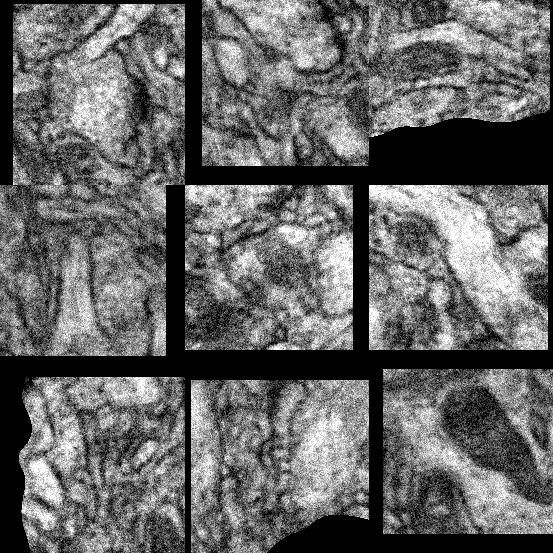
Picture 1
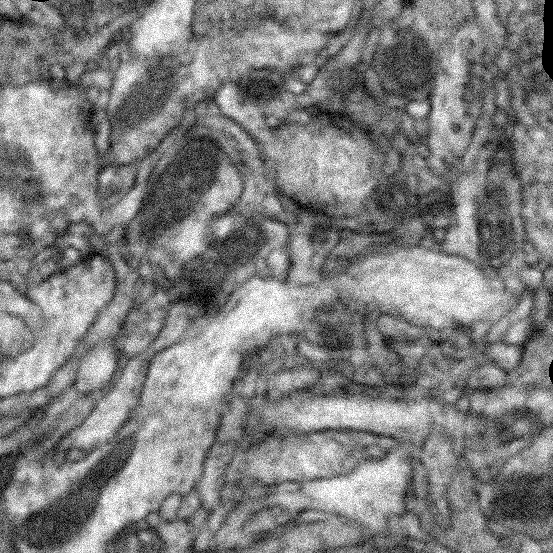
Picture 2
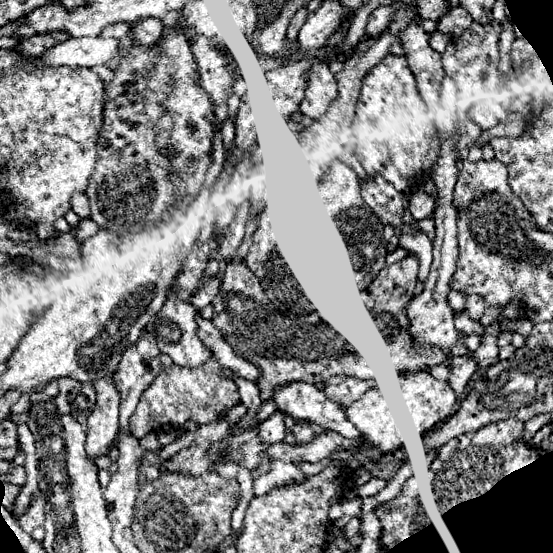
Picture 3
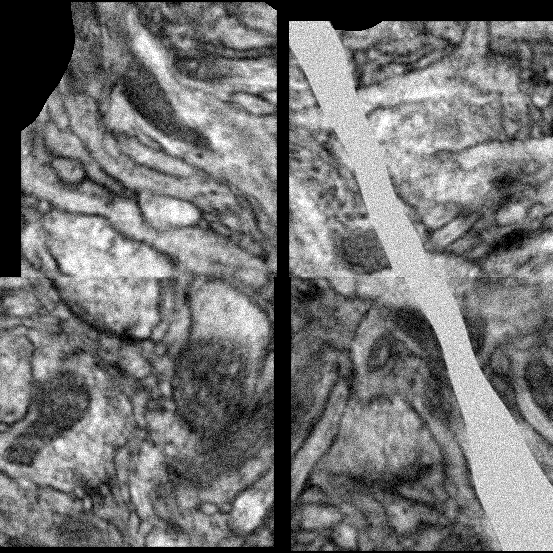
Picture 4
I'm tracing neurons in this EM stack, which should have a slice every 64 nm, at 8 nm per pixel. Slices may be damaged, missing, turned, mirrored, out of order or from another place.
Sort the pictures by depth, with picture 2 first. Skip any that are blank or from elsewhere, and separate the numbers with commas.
2, 1, 4, 3

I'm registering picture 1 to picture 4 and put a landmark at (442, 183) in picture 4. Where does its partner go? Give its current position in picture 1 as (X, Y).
(380, 286)

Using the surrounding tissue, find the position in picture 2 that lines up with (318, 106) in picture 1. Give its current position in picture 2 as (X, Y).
(148, 275)

